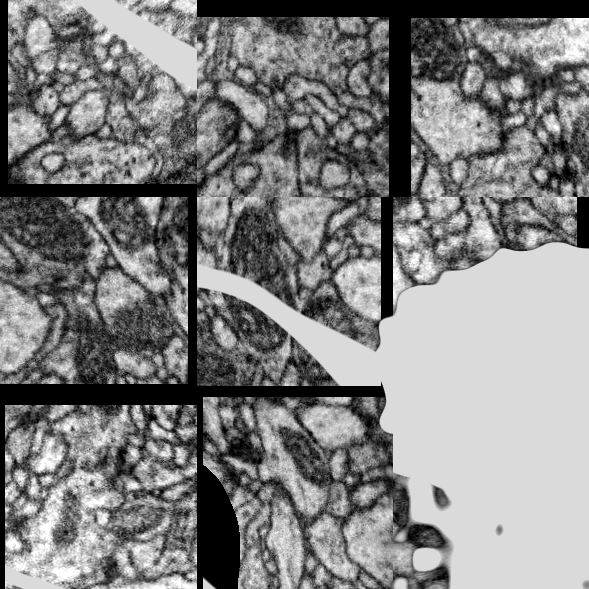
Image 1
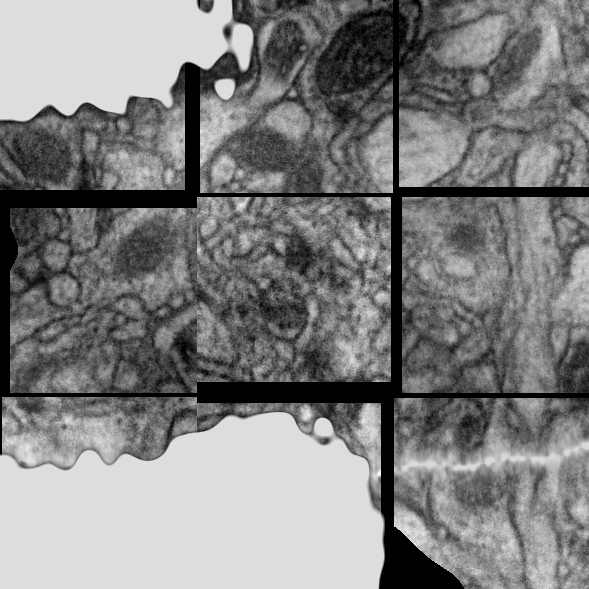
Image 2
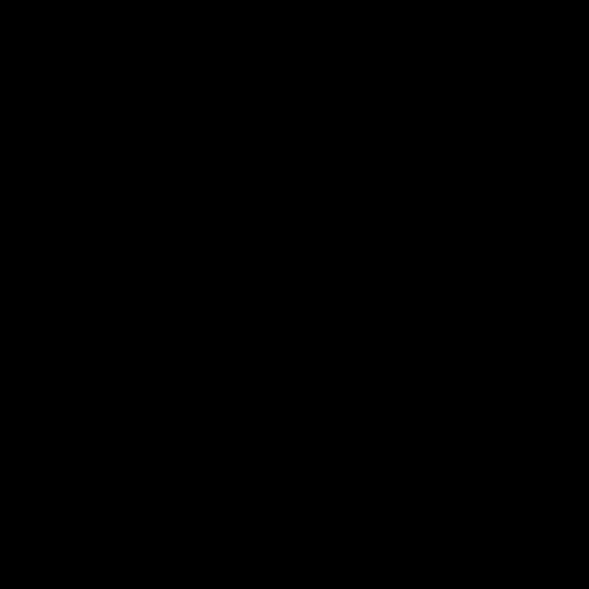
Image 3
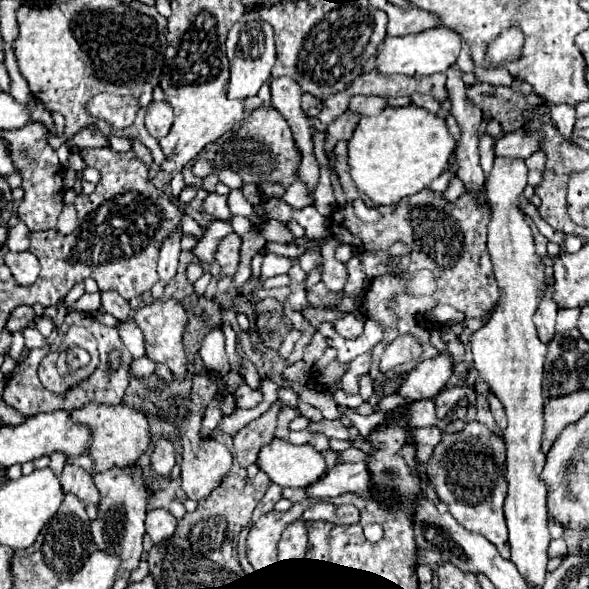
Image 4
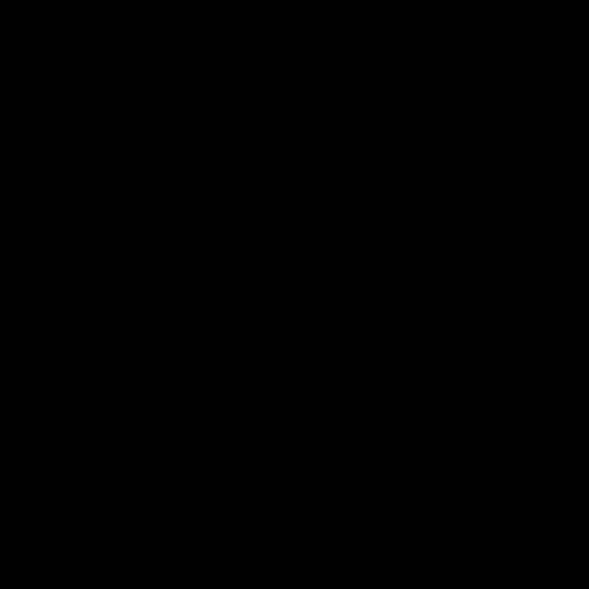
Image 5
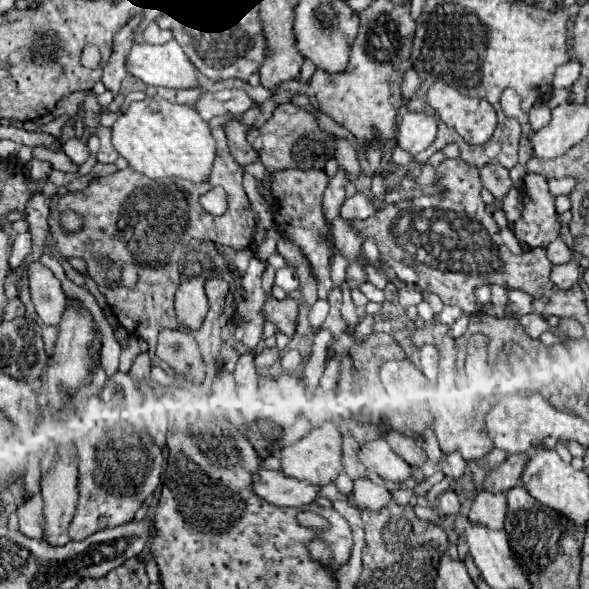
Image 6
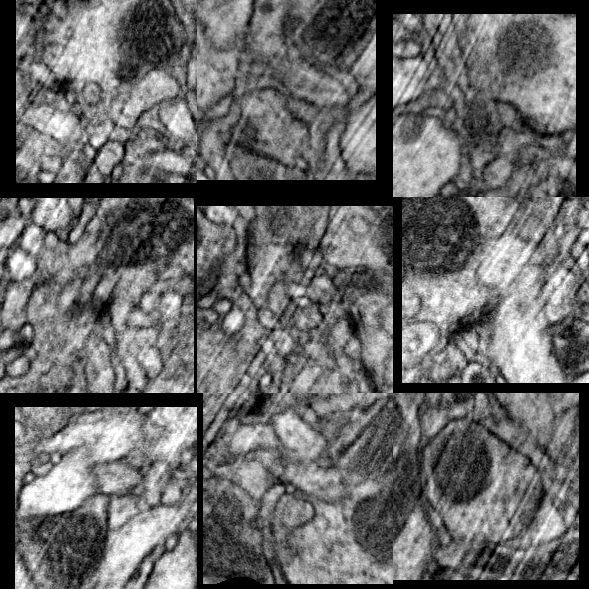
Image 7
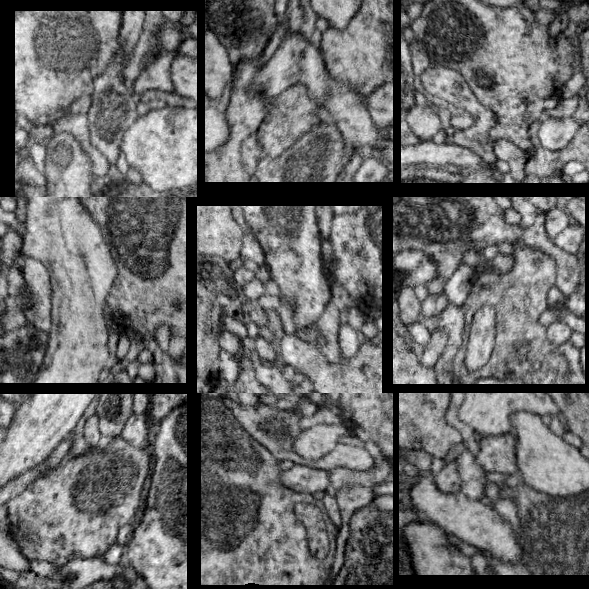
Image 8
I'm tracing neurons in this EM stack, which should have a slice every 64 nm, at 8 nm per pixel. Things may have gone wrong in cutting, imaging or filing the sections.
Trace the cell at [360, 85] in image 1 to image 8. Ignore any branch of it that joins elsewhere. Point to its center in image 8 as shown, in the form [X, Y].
[570, 239]

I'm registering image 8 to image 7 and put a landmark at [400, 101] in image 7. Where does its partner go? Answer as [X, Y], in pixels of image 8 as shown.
[192, 96]

